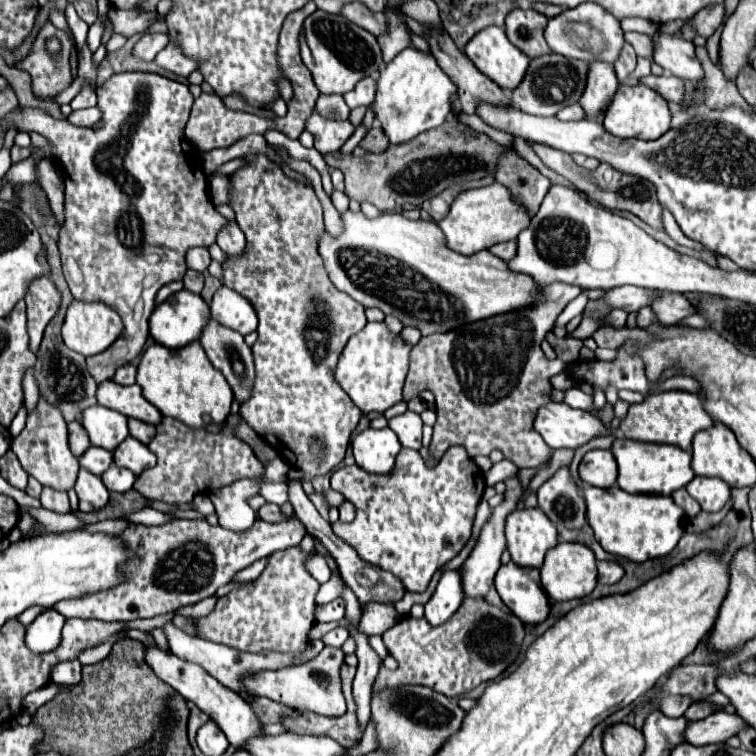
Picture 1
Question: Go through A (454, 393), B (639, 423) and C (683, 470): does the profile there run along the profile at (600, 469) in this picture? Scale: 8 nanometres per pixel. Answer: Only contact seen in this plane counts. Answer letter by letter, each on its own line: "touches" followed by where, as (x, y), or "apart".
A: apart
B: apart
C: touches (616, 464)

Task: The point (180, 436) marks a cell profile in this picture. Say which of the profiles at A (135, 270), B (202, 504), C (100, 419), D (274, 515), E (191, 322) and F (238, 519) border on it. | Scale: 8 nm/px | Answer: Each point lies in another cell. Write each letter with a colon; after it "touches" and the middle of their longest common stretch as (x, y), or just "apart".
A: apart
B: touches (197, 494)
C: apart
D: touches (274, 503)
E: apart
F: touches (238, 480)

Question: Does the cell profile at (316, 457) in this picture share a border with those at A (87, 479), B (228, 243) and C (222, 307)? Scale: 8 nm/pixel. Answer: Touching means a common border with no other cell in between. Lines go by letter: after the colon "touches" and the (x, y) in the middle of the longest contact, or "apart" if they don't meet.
A: apart
B: touches (245, 241)
C: touches (247, 301)

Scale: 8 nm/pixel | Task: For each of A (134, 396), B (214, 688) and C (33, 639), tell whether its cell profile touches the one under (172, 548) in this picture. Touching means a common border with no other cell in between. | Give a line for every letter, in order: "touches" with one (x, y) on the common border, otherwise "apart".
A: apart
B: apart
C: touches (59, 612)

